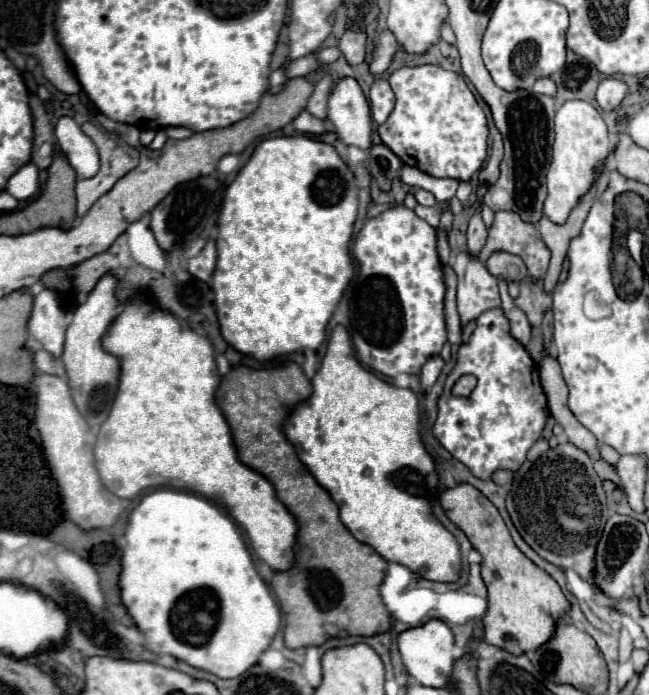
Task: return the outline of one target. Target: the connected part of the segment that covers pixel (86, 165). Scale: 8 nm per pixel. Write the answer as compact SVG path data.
M68 116L60 118L54 130L62 154L76 170L78 178L92 178L100 170L100 158L94 142L82 132L82 128Z

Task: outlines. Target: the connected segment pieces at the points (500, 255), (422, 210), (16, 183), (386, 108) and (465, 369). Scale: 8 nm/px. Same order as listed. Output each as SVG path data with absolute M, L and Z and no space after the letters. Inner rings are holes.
M494 252L488 262L486 262L486 268L490 270L490 274L494 276L500 276L504 278L506 282L510 280L516 280L520 282L524 276L526 276L526 266L522 262L520 256L514 256L510 252Z
M416 206L414 208L414 212L420 216L420 218L424 218L430 226L434 226L434 228L438 228L438 224L440 224L440 216L438 216L438 208L426 208L426 206Z
M32 162L22 166L22 170L18 170L6 186L6 192L12 194L16 200L28 200L30 196L34 196L36 190L38 190L38 168Z
M378 78L370 88L370 104L372 104L372 116L378 124L386 122L390 112L394 110L394 92L390 90L388 80Z
M494 308L482 312L470 340L458 348L456 366L446 376L432 434L476 478L490 480L496 470L516 472L524 464L526 452L542 438L548 418L548 398L540 384L538 368L534 368L534 360L526 348L512 338L504 310ZM462 374L474 374L478 384L468 398L454 400L450 388Z

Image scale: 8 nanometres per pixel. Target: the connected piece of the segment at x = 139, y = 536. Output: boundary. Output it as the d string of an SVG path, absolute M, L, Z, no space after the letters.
M160 488L154 490L146 496L142 496L142 500L138 502L138 506L130 512L126 526L124 526L124 548L122 548L122 572L120 572L120 598L122 604L126 606L128 614L132 616L134 624L138 626L142 638L144 638L144 646L146 650L152 650L154 654L170 654L178 660L188 662L194 668L212 672L220 678L238 678L240 674L244 674L248 668L252 668L260 654L270 646L274 634L280 628L280 608L268 588L268 584L260 578L260 574L256 572L250 552L246 550L246 544L242 540L242 534L238 530L238 526L234 524L234 520L220 510L216 504L208 502L206 498L192 494L192 492L178 492L178 490L170 490L170 488Z

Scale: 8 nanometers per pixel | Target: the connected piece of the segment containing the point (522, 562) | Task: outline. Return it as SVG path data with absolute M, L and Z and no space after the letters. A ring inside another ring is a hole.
M460 482L440 494L446 516L466 534L470 544L480 552L480 574L488 588L488 610L484 616L484 640L512 654L538 650L550 638L554 614L566 614L570 608L560 586L534 562L530 562L514 544L496 506L472 484Z

